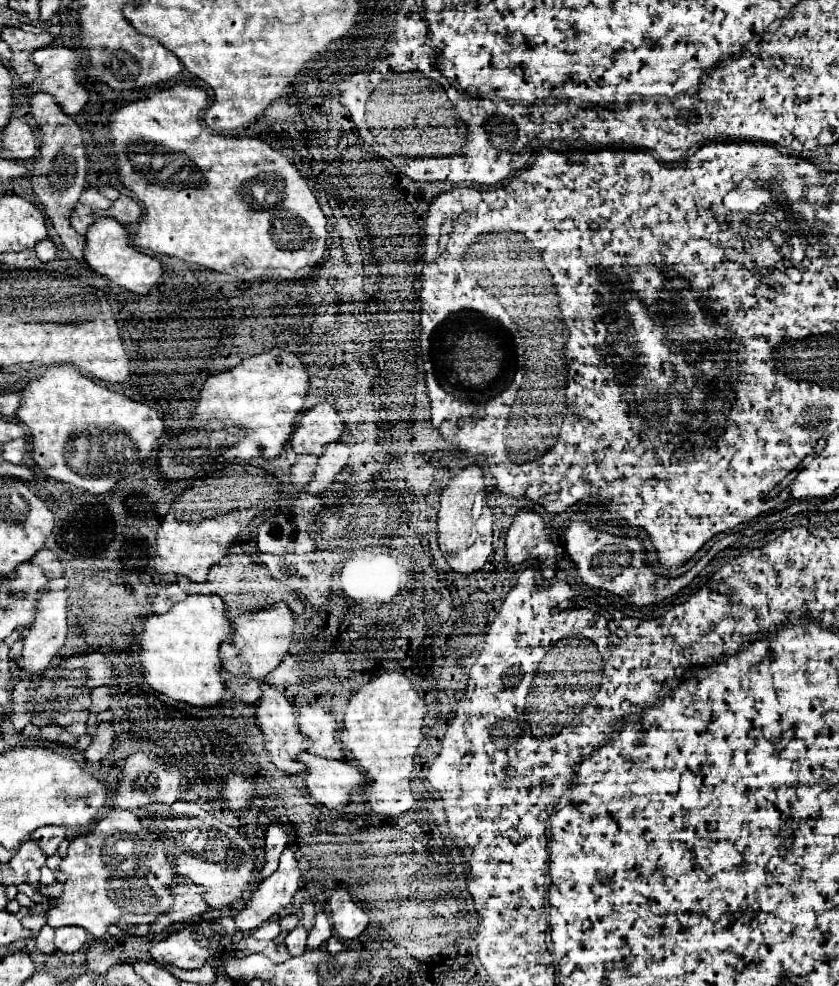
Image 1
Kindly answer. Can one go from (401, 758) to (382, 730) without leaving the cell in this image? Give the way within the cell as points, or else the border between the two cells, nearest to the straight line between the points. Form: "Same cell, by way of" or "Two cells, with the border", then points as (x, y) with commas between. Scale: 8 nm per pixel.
Same cell, by way of (394, 745)

